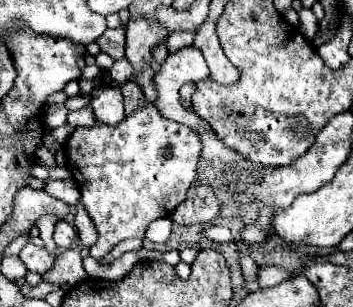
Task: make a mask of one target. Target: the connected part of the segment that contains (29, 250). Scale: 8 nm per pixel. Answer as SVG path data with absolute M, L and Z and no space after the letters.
M32 243L24 245L24 249L20 251L20 259L28 271L36 271L36 273L46 273L54 265L54 259L46 253L46 249L36 247Z

